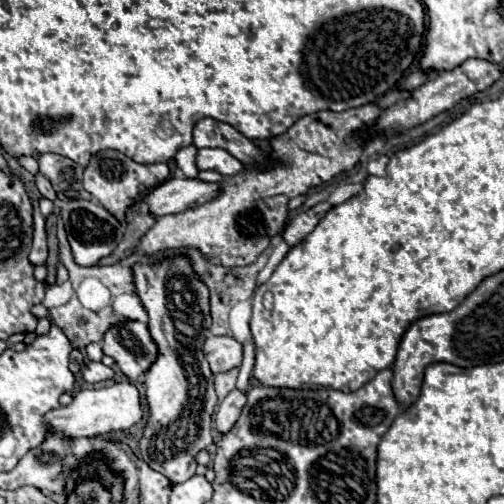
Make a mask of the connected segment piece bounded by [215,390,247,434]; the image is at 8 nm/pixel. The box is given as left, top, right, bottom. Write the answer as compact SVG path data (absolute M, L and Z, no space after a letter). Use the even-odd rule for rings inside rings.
M233 390L227 394L227 398L221 402L217 418L215 418L215 428L219 434L227 434L235 426L245 402L247 402L247 398L239 390Z

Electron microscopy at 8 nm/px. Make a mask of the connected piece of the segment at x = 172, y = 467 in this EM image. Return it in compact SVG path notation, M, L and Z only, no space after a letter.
M183 256L169 258L159 264L135 264L133 274L135 274L137 294L149 314L149 332L159 346L159 356L145 374L145 388L147 388L145 400L149 406L149 418L139 442L139 450L141 450L141 458L153 470L165 474L171 480L171 484L181 484L195 474L197 452L213 444L211 414L217 406L217 394L213 388L213 372L209 370L209 364L203 358L203 350L201 350L205 342L205 330L211 328L209 290L199 280L199 276L191 270L189 260Z

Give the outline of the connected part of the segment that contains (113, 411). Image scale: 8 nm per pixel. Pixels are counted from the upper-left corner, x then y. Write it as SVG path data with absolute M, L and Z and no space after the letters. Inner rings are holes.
M119 382L109 388L79 390L73 396L71 404L61 406L57 410L49 410L49 414L45 414L45 424L49 426L51 434L61 434L67 438L81 438L81 436L93 438L113 430L127 430L133 424L137 424L141 418L143 418L143 410L141 410L137 388L131 382Z

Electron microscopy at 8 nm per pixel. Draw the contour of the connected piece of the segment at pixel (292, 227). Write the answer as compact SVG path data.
M319 202L319 204L315 204L313 208L309 208L307 212L297 214L297 216L289 222L289 226L287 226L285 234L283 234L285 242L287 242L289 246L295 246L297 242L301 242L309 232L315 230L315 226L317 226L319 220L327 214L329 208L331 208L329 202Z

